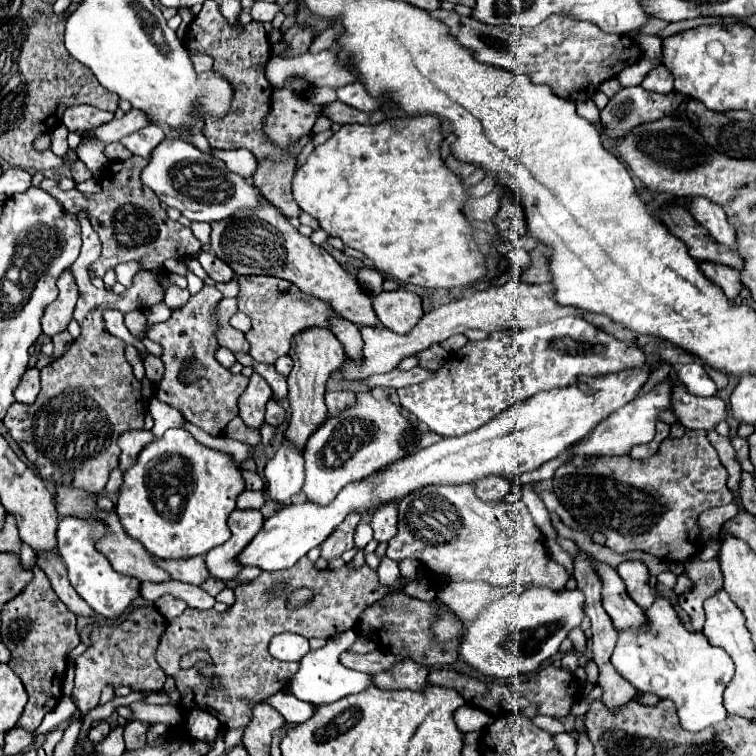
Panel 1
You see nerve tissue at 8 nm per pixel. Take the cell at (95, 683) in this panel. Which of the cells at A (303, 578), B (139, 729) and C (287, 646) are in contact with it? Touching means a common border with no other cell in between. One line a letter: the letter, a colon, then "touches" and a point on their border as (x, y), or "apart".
A: touches (157, 648)
B: apart
C: apart

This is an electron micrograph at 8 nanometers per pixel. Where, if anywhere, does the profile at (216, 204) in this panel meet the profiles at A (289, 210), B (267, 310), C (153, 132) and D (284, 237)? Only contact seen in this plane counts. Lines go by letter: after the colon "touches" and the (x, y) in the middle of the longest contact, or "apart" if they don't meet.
A: touches (259, 190)
B: apart
C: touches (157, 146)
D: touches (240, 211)

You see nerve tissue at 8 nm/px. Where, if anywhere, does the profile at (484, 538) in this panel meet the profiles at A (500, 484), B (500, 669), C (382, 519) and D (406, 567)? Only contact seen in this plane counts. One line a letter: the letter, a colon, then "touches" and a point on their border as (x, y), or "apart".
A: touches (484, 499)
B: touches (547, 587)
C: touches (397, 522)
D: touches (412, 558)

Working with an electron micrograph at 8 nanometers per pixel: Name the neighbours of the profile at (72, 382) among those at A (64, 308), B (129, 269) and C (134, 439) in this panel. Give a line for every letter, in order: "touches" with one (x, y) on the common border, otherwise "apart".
A: touches (76, 291)
B: touches (131, 279)
C: touches (119, 446)

